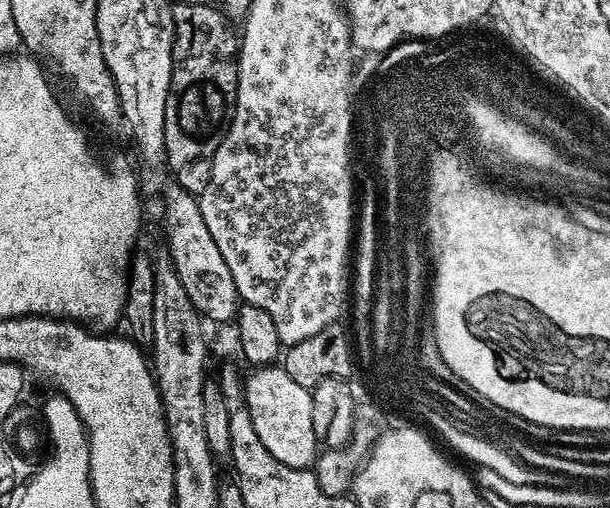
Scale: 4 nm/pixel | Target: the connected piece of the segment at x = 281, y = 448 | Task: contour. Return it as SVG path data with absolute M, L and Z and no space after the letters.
M258 367L253 370L251 377L247 376L244 381L246 391L246 405L252 415L252 425L256 427L256 435L260 435L260 443L268 447L268 451L280 463L288 467L309 470L315 464L320 454L320 442L313 430L313 395L311 390L300 387L292 375L286 373L282 367Z

